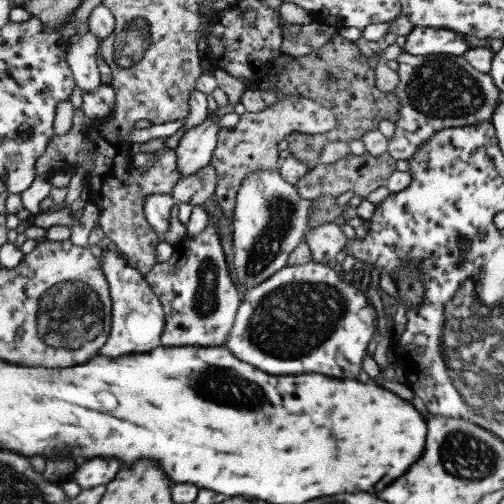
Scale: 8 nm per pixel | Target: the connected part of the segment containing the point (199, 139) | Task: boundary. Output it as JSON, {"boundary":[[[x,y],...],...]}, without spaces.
{"boundary":[[[211,111],[208,118],[198,126],[188,130],[182,139],[174,154],[179,157],[180,172],[183,178],[194,176],[204,170],[206,166],[213,164],[213,156],[216,153],[220,131],[218,118],[212,118]]]}

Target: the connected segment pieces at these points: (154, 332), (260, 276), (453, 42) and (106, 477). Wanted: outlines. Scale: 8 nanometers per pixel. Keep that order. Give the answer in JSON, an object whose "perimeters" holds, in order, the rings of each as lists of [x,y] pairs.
{"perimeters":[[[[106,249],[104,258],[104,269],[111,282],[111,294],[115,301],[115,326],[108,345],[99,354],[120,358],[132,353],[152,352],[162,347],[167,332],[167,313],[161,298],[152,289],[151,282],[135,265],[116,254],[116,250]]],[[[280,169],[252,172],[240,188],[233,223],[235,267],[238,280],[247,292],[287,268],[290,254],[306,239],[312,200],[302,198],[300,188],[286,180]]],[[[415,26],[406,35],[406,43],[402,49],[414,56],[432,54],[460,56],[466,53],[470,46],[468,42],[464,42],[464,36],[454,30]]],[[[90,460],[74,474],[74,479],[83,486],[83,490],[94,490],[98,486],[109,485],[120,474],[122,464],[116,460]]]]}

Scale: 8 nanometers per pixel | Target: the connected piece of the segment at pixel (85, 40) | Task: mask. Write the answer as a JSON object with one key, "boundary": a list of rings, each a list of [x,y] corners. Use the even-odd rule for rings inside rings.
{"boundary":[[[92,30],[80,33],[68,53],[68,63],[76,76],[77,84],[85,92],[93,91],[104,84],[99,58],[103,42]]]}

